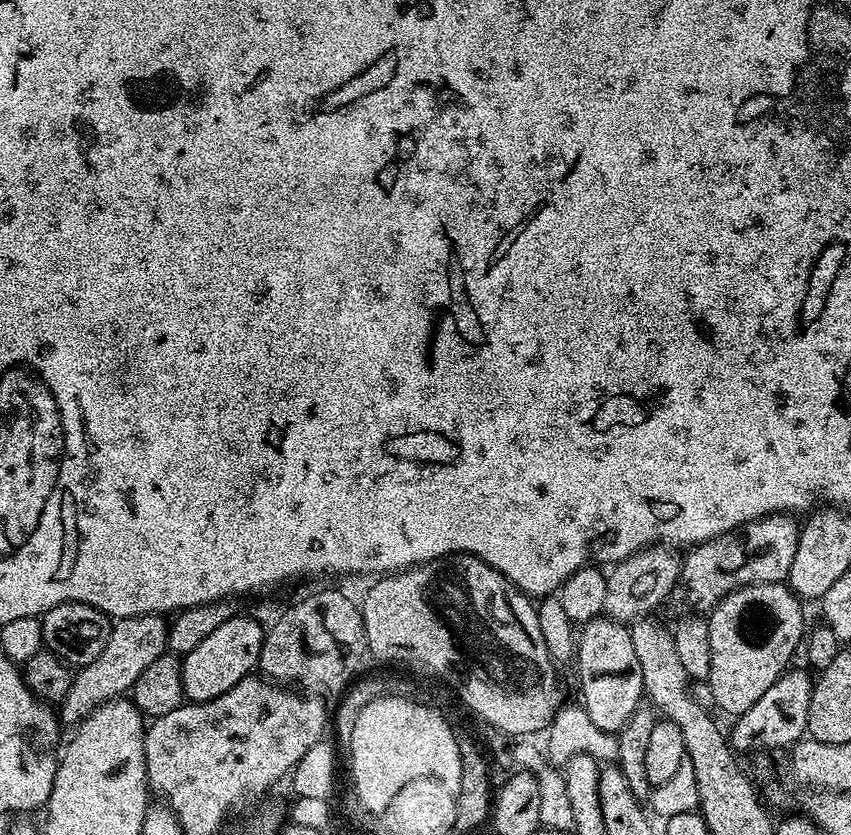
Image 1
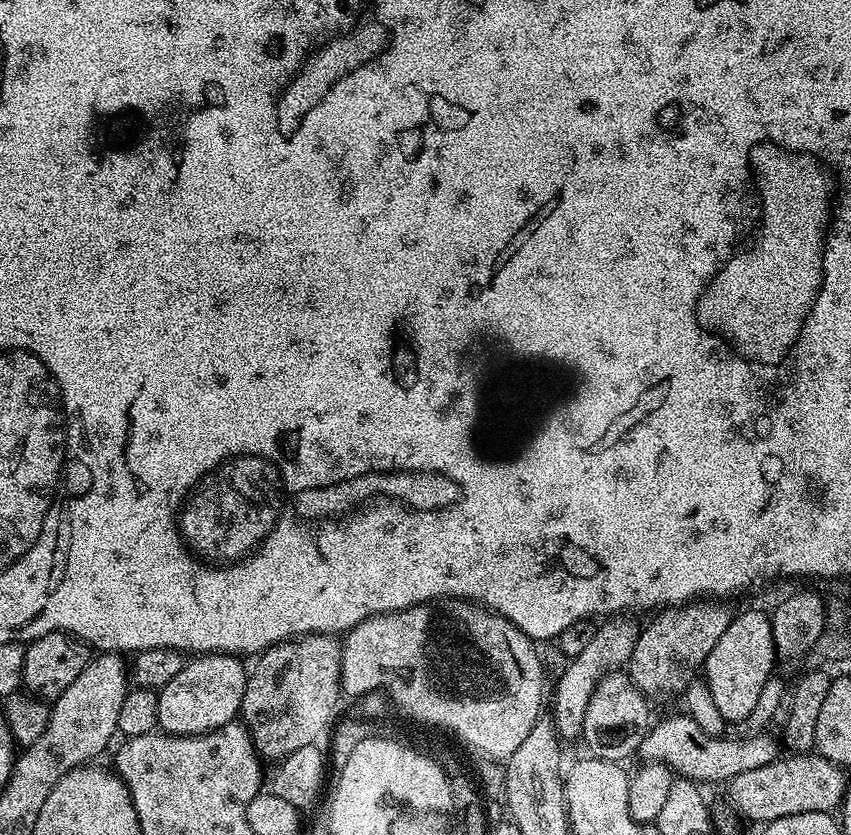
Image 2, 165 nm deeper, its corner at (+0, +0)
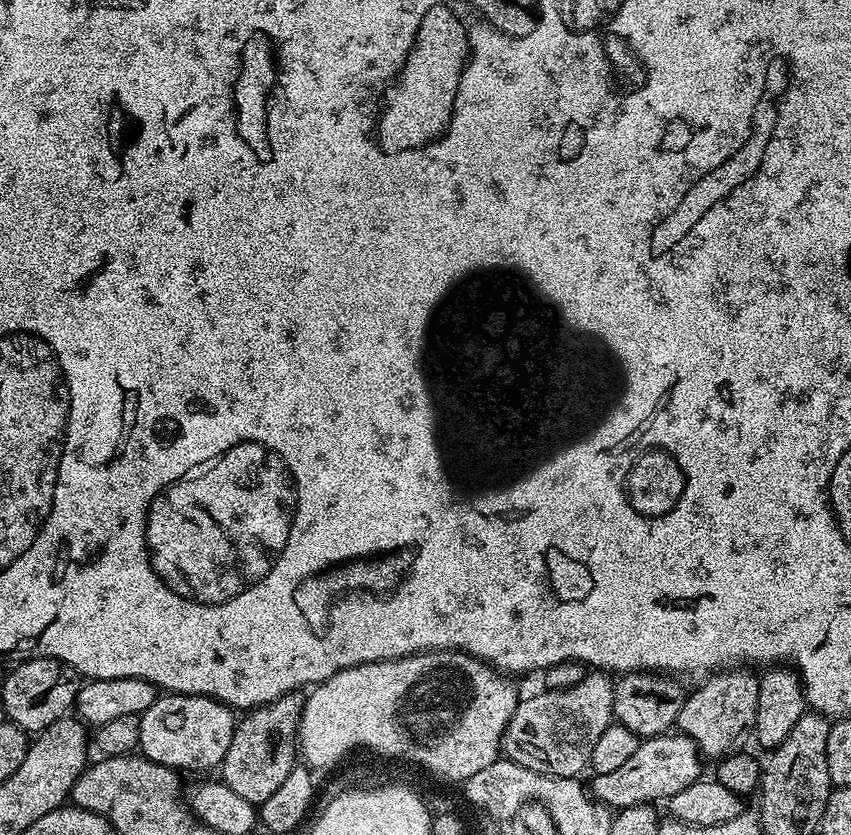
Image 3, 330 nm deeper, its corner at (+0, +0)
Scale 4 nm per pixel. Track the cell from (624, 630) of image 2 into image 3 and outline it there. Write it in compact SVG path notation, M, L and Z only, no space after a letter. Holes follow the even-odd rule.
M592 670L587 673L586 676L582 678L577 685L570 686L568 689L554 689L552 691L540 690L537 696L528 696L519 701L514 710L514 714L510 718L510 722L506 726L504 731L504 738L502 741L502 752L507 759L516 760L518 766L526 766L530 770L535 772L541 772L544 776L575 776L579 777L581 775L580 771L583 768L587 769L592 762L592 755L594 754L594 746L598 746L598 738L602 738L602 734L606 729L612 725L614 722L614 717L612 715L612 707L614 706L614 680L611 675L605 674L600 670Z

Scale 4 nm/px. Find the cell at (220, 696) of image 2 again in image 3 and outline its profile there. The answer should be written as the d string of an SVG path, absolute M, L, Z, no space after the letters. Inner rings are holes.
M177 692L157 695L154 706L140 716L139 751L148 760L184 774L219 769L238 723L232 716L233 709L209 696L183 696Z

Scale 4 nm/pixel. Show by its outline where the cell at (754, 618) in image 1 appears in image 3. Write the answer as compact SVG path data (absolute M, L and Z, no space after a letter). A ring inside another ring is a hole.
M733 666L721 671L712 673L703 681L701 688L696 688L687 693L682 710L678 714L675 727L683 735L689 736L700 749L701 757L721 758L734 755L736 752L743 752L749 746L754 736L754 718L758 714L758 686L759 679L751 676L749 669L744 666Z

